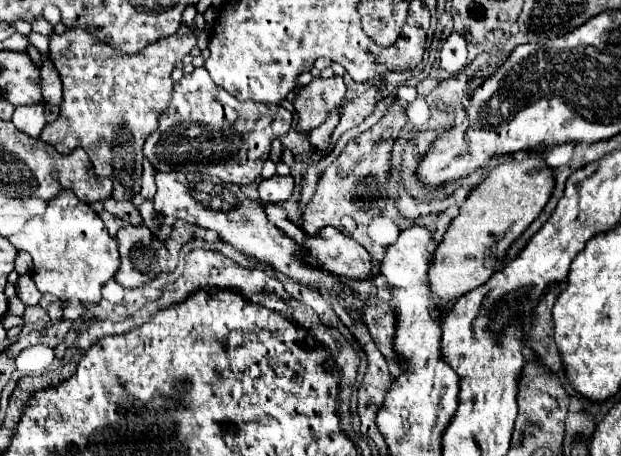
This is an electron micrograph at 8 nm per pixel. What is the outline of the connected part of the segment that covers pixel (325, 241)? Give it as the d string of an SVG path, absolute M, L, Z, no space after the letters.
M328 226L318 236L306 236L304 246L314 266L322 266L340 278L372 284L372 258L350 236Z

